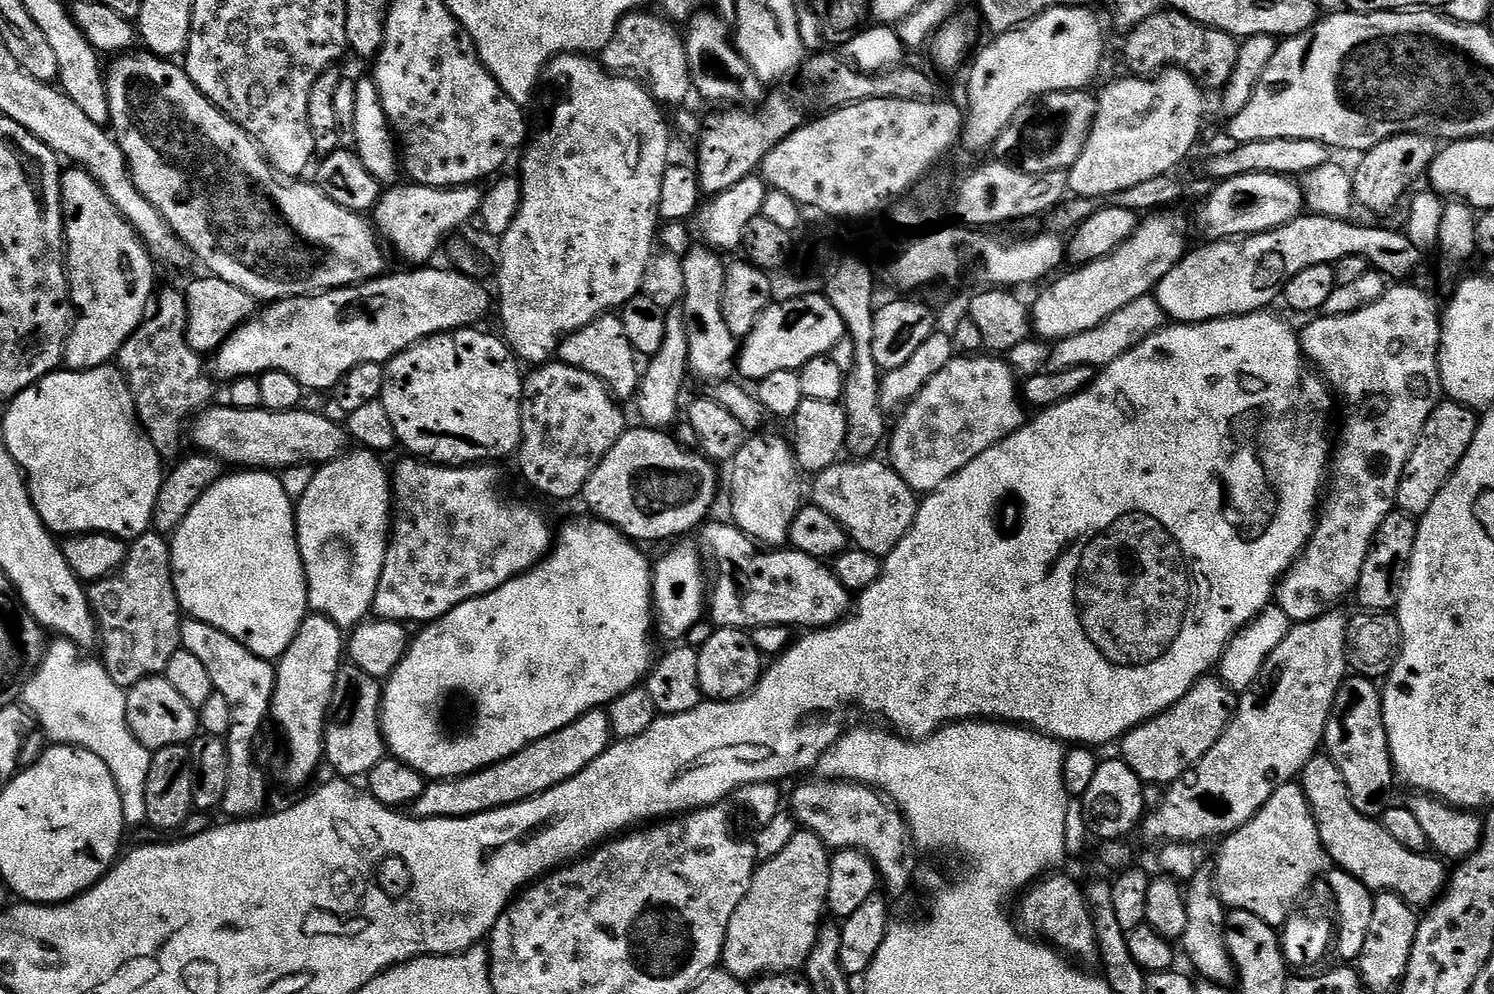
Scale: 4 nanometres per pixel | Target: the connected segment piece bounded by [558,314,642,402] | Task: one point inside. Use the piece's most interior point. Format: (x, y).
(601, 348)

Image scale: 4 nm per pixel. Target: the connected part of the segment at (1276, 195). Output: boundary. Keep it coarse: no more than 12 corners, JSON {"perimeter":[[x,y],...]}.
{"perimeter":[[1278,174],[1221,180],[1200,212],[1213,241],[1269,232],[1306,208]]}

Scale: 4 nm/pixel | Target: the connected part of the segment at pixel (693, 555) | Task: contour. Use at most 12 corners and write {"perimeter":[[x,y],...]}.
{"perimeter":[[674,548],[652,570],[654,628],[672,642],[706,616],[706,568]]}

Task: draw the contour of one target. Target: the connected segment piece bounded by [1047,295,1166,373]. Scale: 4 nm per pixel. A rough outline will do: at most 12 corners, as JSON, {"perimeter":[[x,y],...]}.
{"perimeter":[[1151,295],[1057,341],[1047,371],[1103,368],[1165,325]]}

